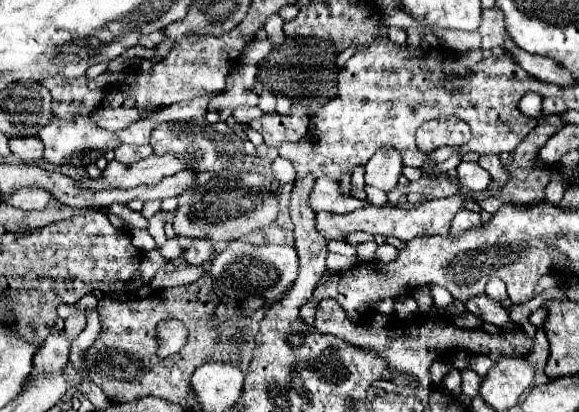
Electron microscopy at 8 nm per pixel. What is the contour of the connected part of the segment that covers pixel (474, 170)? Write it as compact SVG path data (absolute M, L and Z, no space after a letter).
M466 161L458 165L458 179L460 179L460 185L472 191L482 191L490 183L490 175L478 163L466 163Z

